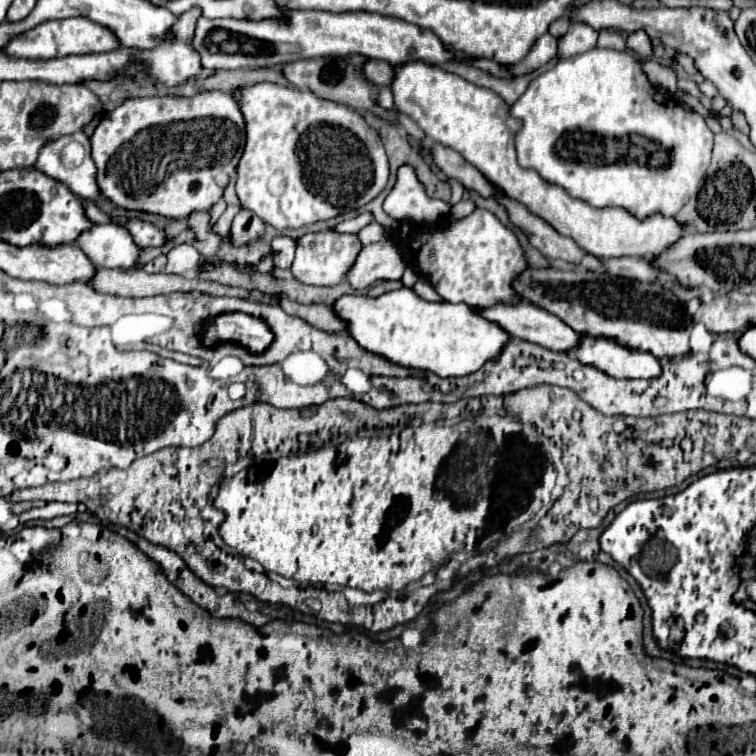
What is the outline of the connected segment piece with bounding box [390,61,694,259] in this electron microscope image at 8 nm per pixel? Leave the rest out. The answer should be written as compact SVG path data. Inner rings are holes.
M406 61L394 65L390 91L394 95L394 107L412 117L428 139L458 151L510 199L526 205L528 211L542 217L560 235L572 237L586 253L600 259L660 255L684 235L694 233L690 223L680 223L674 217L664 217L662 213L636 219L630 211L620 207L596 209L586 201L572 199L562 187L544 181L534 169L520 167L516 155L516 133L520 131L522 121L510 117L510 105L492 89L478 87L464 77L426 61Z

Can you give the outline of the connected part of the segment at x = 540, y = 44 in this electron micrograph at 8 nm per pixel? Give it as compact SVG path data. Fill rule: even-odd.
M544 33L542 37L536 39L534 47L528 51L528 55L516 63L516 65L504 65L512 75L524 75L524 73L530 73L534 69L540 69L542 65L546 65L558 51L558 39L552 37L550 33Z

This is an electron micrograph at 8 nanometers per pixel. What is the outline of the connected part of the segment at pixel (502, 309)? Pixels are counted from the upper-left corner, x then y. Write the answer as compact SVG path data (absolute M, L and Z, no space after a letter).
M520 301L520 305L516 305L516 309L508 309L508 305L496 305L496 309L480 309L480 313L484 313L484 317L488 317L490 321L496 321L502 329L508 329L508 333L512 333L512 337L520 337L520 339L538 343L552 351L568 353L568 351L576 349L582 341L582 333L576 333L560 317L556 317L540 307L534 307L528 301Z

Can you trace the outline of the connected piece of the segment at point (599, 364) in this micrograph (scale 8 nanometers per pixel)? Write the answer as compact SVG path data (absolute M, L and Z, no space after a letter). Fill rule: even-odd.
M588 337L576 349L580 363L594 365L596 369L618 379L654 379L662 375L662 363L648 351L624 347L612 339Z

